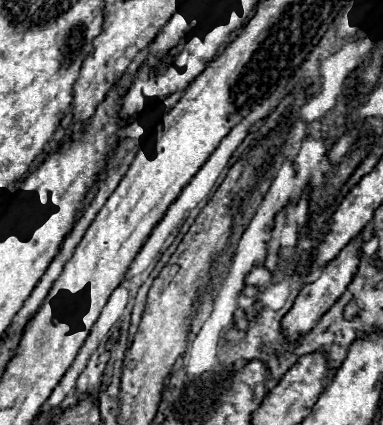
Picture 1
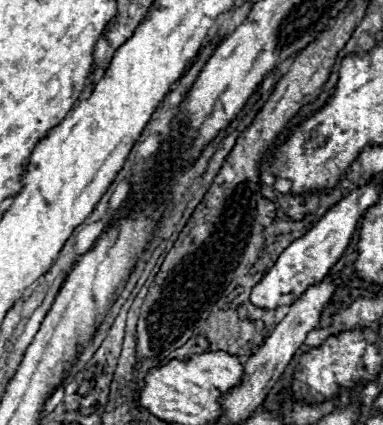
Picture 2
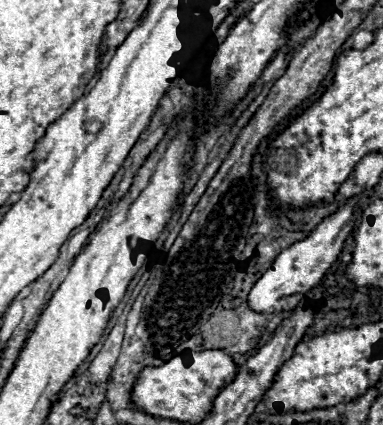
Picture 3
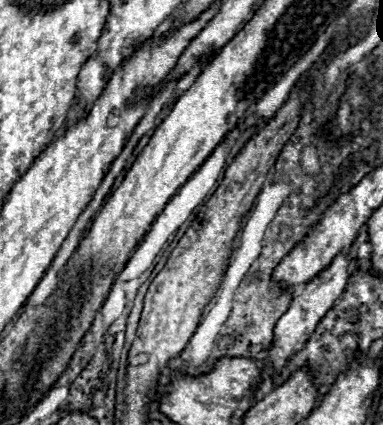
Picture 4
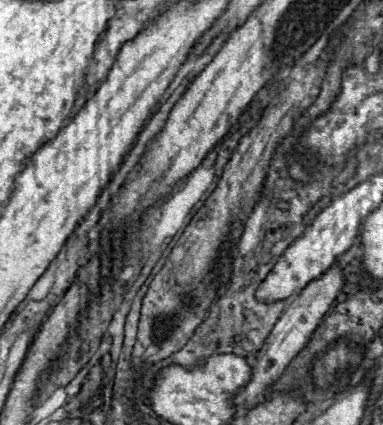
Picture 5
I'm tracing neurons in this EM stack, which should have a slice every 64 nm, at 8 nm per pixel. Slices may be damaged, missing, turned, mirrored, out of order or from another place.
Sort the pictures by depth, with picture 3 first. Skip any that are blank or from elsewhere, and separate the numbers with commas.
3, 2, 5, 4, 1

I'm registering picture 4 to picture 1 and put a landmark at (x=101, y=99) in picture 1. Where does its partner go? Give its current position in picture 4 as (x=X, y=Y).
(x=101, y=99)

